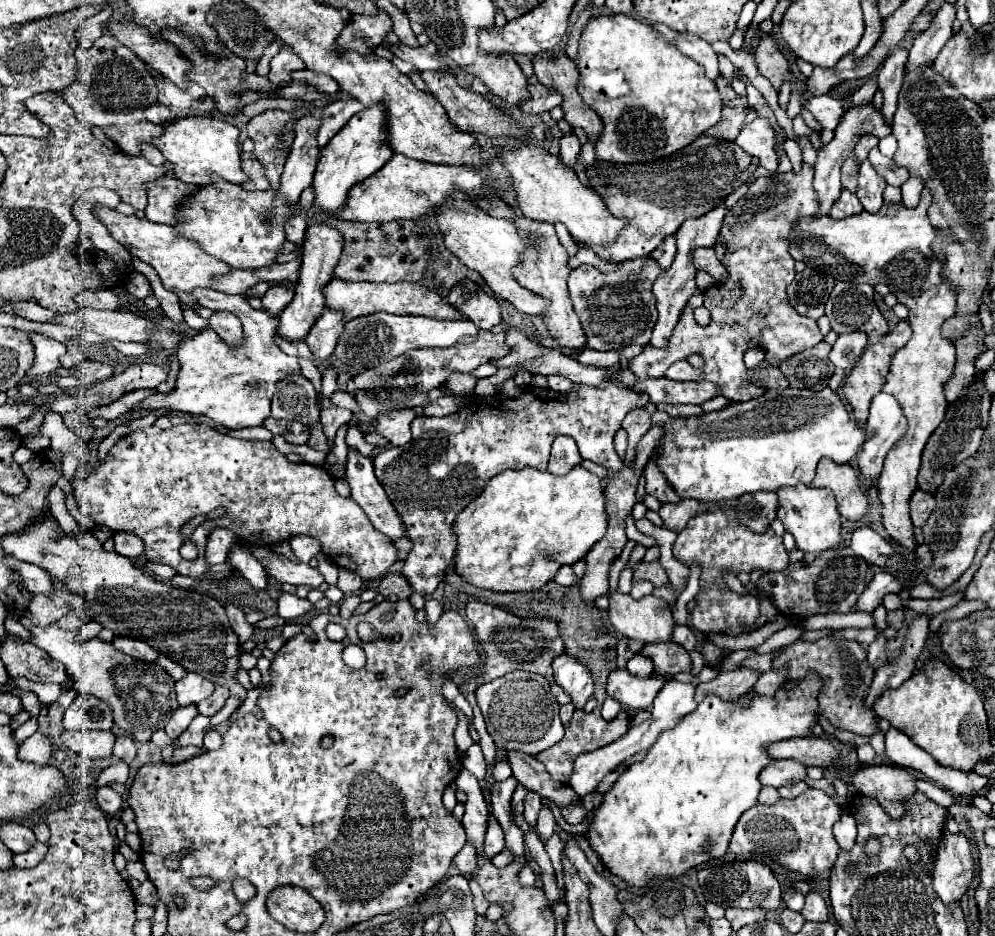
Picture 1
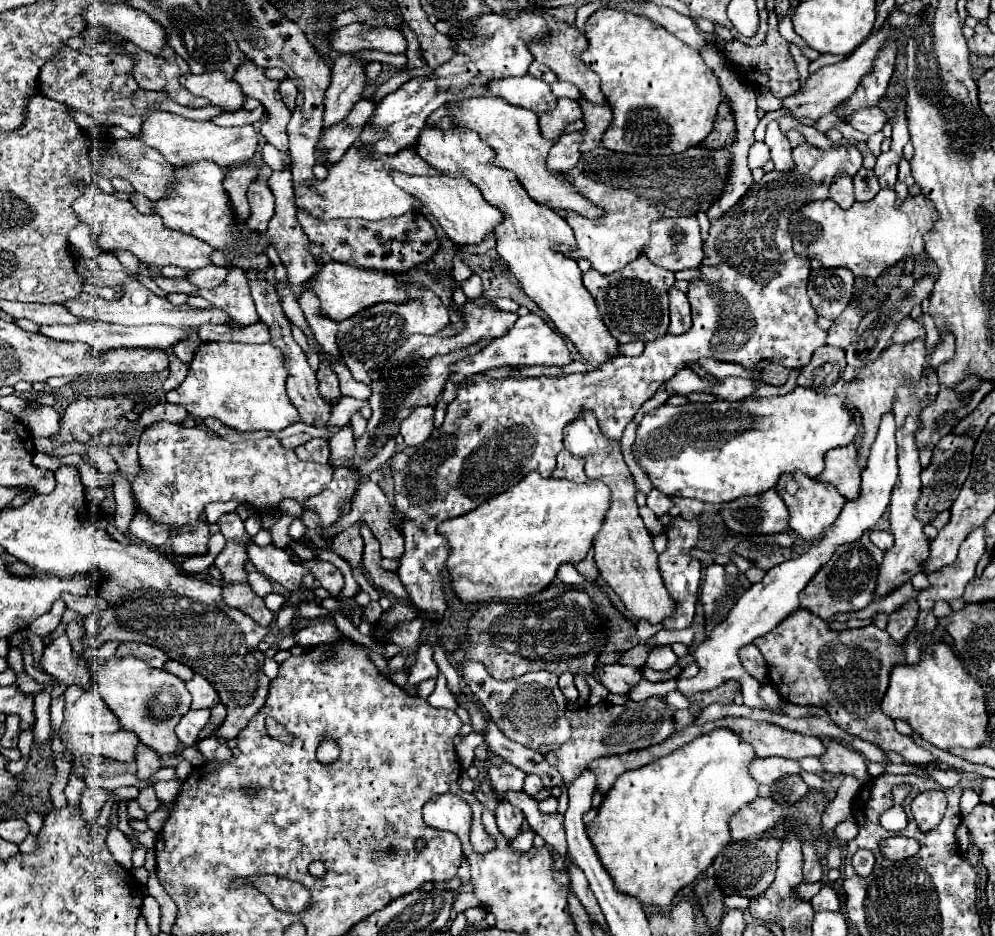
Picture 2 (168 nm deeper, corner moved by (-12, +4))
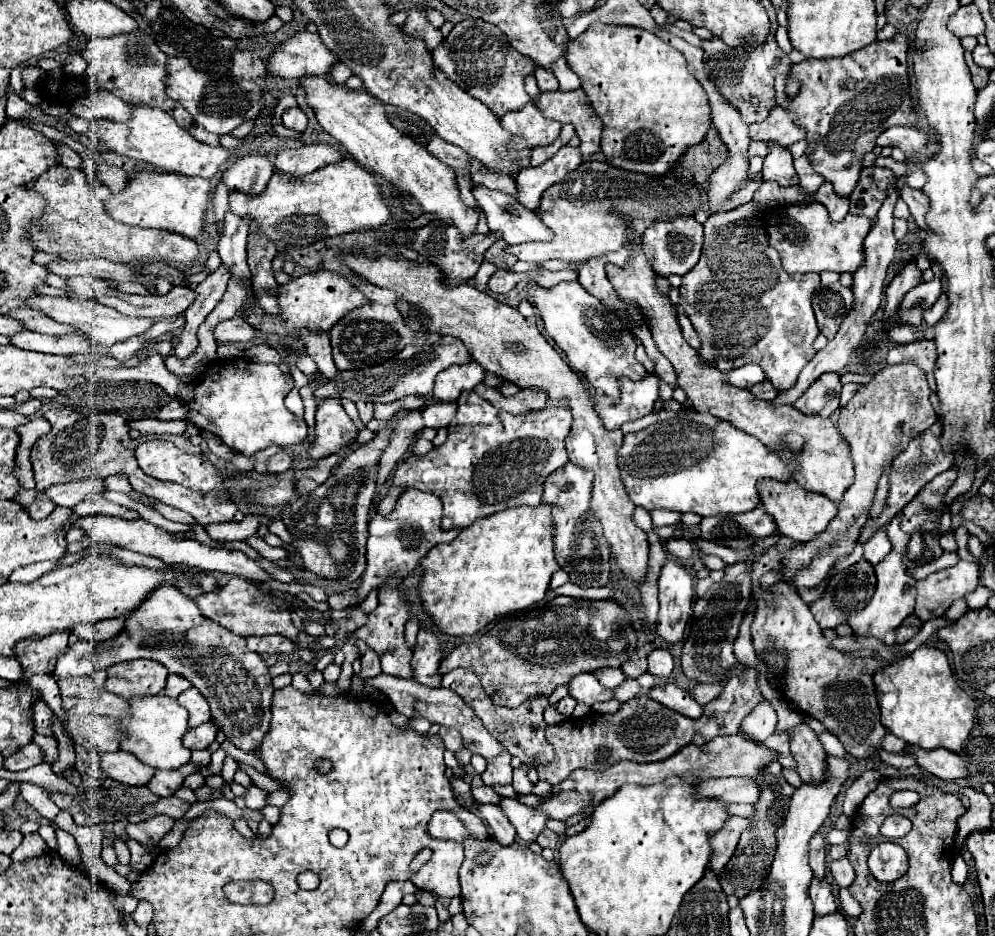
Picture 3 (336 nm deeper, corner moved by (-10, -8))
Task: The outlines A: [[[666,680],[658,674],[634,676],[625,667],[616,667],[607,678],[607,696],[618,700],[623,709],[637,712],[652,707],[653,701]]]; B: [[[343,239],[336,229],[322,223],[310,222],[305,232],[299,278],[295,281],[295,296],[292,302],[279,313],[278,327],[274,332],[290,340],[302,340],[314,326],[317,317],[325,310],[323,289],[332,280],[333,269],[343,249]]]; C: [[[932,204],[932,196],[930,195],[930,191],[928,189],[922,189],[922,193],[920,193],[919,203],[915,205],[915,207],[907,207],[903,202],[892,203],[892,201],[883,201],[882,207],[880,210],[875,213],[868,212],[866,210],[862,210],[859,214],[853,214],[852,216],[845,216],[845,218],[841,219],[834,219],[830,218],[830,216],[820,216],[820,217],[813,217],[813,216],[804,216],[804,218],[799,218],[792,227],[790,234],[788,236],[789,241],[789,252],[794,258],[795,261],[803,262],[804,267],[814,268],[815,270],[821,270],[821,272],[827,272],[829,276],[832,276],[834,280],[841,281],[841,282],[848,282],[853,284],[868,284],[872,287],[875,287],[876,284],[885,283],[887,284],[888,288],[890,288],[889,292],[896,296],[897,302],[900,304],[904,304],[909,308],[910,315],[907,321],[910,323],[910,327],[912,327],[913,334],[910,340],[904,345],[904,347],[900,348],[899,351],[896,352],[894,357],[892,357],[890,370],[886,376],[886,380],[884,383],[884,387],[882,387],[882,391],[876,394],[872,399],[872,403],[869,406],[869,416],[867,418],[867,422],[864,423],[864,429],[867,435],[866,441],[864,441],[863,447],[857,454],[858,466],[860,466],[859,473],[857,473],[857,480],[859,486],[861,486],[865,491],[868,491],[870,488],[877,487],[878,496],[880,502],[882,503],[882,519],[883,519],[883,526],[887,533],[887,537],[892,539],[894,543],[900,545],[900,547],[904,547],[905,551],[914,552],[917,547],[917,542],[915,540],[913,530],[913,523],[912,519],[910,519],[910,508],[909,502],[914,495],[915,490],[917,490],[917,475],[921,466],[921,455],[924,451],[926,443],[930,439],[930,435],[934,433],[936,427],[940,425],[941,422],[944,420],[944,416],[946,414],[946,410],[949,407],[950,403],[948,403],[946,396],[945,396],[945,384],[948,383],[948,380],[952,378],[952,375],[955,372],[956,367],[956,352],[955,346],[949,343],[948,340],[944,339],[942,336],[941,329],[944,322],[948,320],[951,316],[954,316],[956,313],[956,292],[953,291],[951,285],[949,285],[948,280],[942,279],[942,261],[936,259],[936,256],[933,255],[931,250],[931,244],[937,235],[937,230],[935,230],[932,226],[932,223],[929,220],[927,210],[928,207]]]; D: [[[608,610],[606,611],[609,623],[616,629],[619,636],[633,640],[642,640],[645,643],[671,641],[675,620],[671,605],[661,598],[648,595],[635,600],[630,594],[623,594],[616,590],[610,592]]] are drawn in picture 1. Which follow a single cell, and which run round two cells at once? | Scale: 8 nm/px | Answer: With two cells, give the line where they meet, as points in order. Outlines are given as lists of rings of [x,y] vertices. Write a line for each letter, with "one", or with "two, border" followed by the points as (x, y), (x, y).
A: one
B: one
C: two, border (881, 391), (895, 399), (906, 420), (906, 428), (903, 436), (885, 455), (877, 487)
D: one

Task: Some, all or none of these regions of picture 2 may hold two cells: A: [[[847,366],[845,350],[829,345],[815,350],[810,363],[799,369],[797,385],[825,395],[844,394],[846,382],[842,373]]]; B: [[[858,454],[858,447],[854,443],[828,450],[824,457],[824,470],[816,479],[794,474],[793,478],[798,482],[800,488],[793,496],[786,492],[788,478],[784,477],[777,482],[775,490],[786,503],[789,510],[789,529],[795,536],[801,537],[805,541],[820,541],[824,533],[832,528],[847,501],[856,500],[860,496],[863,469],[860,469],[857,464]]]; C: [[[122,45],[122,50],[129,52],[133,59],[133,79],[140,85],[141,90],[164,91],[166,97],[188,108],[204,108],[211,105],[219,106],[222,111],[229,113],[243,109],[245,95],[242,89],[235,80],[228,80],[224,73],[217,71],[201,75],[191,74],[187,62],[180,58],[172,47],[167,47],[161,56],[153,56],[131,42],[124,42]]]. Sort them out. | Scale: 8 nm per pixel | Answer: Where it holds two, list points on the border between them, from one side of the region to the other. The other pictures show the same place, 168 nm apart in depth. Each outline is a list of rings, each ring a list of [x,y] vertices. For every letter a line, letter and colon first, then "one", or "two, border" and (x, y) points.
A: one
B: two, border (815, 479), (829, 482), (846, 501)
C: two, border (190, 73), (184, 74), (179, 81), (191, 93), (202, 96), (209, 104)

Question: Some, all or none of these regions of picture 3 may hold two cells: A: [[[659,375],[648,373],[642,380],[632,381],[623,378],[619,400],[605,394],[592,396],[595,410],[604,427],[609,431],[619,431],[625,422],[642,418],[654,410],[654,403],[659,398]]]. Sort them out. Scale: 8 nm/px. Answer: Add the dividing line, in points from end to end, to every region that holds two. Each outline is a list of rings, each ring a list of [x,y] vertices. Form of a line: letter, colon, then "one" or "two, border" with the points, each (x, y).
A: one

